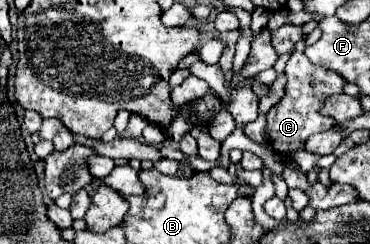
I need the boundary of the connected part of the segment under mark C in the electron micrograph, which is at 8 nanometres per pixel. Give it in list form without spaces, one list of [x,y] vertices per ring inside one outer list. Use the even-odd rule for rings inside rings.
[[[294,50],[288,64],[286,64],[286,88],[284,88],[284,98],[270,108],[268,116],[266,116],[266,142],[270,144],[270,148],[282,156],[286,156],[290,150],[302,150],[304,142],[316,134],[316,132],[324,132],[330,130],[334,126],[332,118],[324,118],[320,114],[320,106],[324,104],[324,98],[328,98],[328,94],[336,94],[342,92],[342,86],[346,84],[340,74],[336,72],[328,72],[324,68],[318,68],[316,64],[308,62],[304,58],[304,54],[300,50]]]

